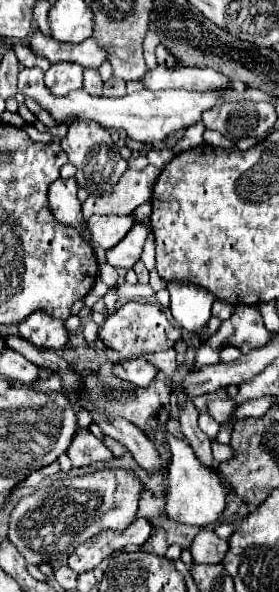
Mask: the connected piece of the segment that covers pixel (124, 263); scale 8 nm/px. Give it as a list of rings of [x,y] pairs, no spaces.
[[[135,223],[129,235],[105,253],[107,263],[117,269],[131,269],[141,257],[147,235],[149,235],[149,227],[145,223]]]

